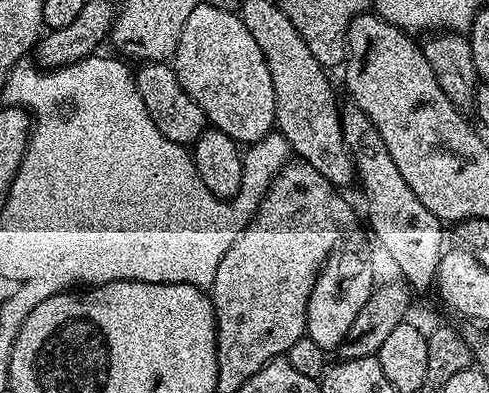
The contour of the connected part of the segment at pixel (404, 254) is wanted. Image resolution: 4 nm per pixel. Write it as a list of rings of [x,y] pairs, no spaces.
[[[353,103],[341,106],[342,134],[346,150],[354,161],[354,172],[357,184],[362,184],[366,192],[366,213],[370,216],[370,225],[374,228],[374,237],[378,245],[390,256],[390,261],[402,272],[401,280],[411,290],[430,289],[433,286],[440,267],[440,259],[444,252],[442,245],[442,229],[444,223],[420,199],[416,199],[412,187],[404,183],[404,175],[392,163],[388,155],[388,147],[384,147],[384,139],[380,139],[380,131]]]

